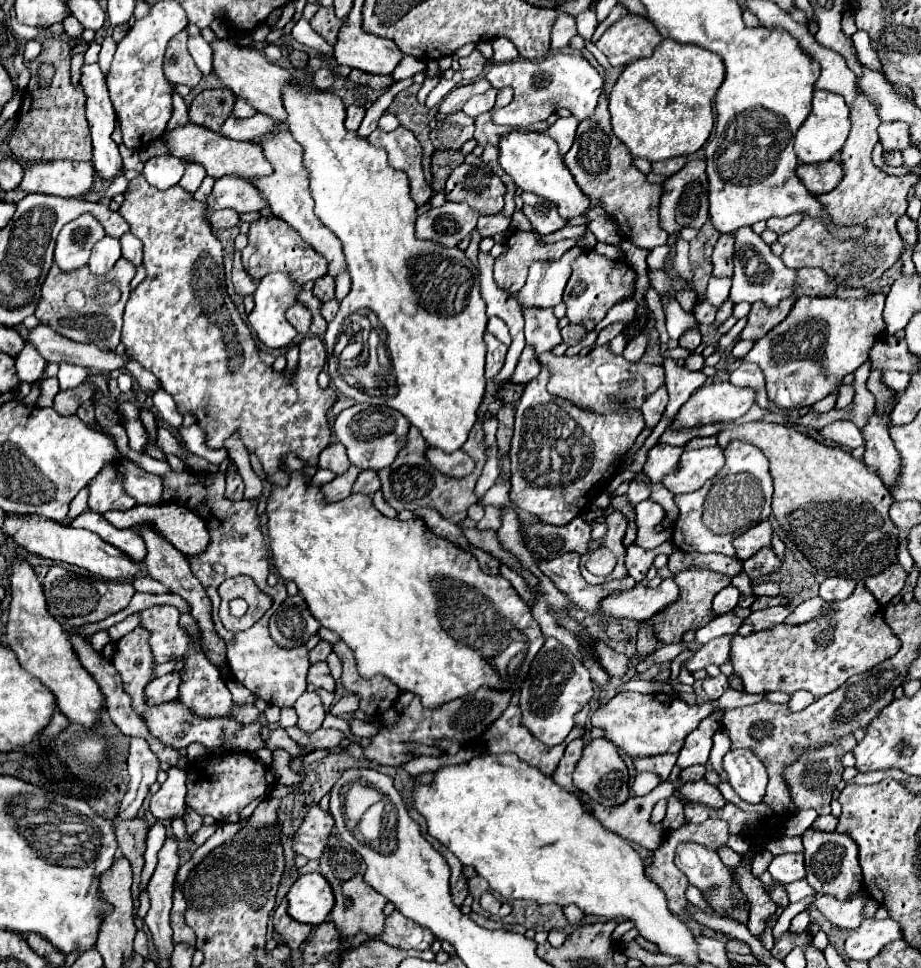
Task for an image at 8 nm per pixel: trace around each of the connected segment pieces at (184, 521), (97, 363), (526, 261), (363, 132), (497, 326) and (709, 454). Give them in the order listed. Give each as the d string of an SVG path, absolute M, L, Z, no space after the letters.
M177 502L161 504L155 508L133 506L127 512L105 512L103 516L117 528L135 528L139 522L151 522L155 526L155 530L165 540L169 540L177 550L181 550L187 558L195 558L195 554L203 554L203 550L207 550L207 542L211 542L211 536L207 534L207 522L203 522L203 518L199 518L199 514L191 514L191 510L187 510L185 506L179 506Z
M37 326L31 330L29 342L39 350L39 354L47 362L71 362L87 368L95 368L97 372L111 372L117 368L125 368L125 362L129 360L127 354L117 356L109 350L99 350L93 344L81 344L73 342L69 338L63 338L49 326Z
M517 230L505 242L505 252L495 260L495 280L499 288L507 288L513 296L523 288L527 270L535 260L559 258L575 246L575 240L559 240L555 244L539 244L533 232Z
M406 78L395 82L390 86L386 93L378 98L378 100L373 103L370 108L365 112L365 116L361 122L359 129L357 130L358 135L362 138L367 138L373 131L378 127L378 121L383 112L387 109L389 104L391 104L394 96L407 89L413 84L413 78Z
M491 316L489 318L489 322L487 322L487 330L495 336L495 338L499 338L503 344L511 344L511 334L509 334L509 328L507 328L507 324L499 318L499 316Z
M719 446L683 452L679 472L673 476L665 476L663 486L673 494L695 492L707 480L711 480L723 468L723 464L725 464L725 456Z

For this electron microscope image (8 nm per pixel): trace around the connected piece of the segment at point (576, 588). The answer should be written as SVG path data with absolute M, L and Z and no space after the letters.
M567 552L563 556L557 556L553 560L537 560L539 570L549 576L555 586L559 586L561 592L569 596L569 600L581 608L587 610L589 614L595 614L599 608L599 602L611 594L613 590L627 590L635 586L633 578L621 578L621 580L611 580L603 582L597 586L591 586L585 582L581 576L581 556L575 552Z

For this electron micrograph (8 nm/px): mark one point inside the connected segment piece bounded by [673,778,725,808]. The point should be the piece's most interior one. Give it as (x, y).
(702, 791)

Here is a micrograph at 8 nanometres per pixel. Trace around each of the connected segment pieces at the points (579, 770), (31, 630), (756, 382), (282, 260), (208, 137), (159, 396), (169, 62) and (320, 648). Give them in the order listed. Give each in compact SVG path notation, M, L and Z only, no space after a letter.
M593 738L585 746L583 756L577 762L577 768L573 772L573 784L603 806L615 806L625 802L629 796L629 770L623 756L619 754L619 748L613 746L609 738Z
M15 556L11 562L11 606L9 606L9 624L7 624L7 644L17 654L19 664L39 678L57 698L59 710L71 720L85 728L95 728L101 712L105 710L105 698L99 690L97 682L83 670L77 656L73 654L69 634L63 630L63 626L49 614L45 596L41 590L41 584L37 580L35 570L31 564Z
M741 362L731 374L729 374L729 380L731 384L737 384L737 386L751 386L755 390L759 390L759 398L763 398L763 408L771 408L771 402L765 394L765 382L763 382L763 374L761 370L755 366L755 364L747 364L747 362Z
M259 218L257 222L251 222L247 236L249 244L247 248L243 248L243 266L255 280L263 278L269 272L281 270L287 272L293 280L305 284L327 274L327 260L321 254L317 254L309 244L305 244L295 228L291 228L287 222L279 218Z
M191 122L185 124L185 126L175 128L169 134L165 134L163 140L171 148L171 154L175 154L181 160L203 164L205 170L207 170L207 174L213 176L213 178L239 176L239 178L251 180L251 178L271 176L271 164L267 162L267 158L263 158L263 146L261 146L261 142L229 140L229 138L223 138L219 132L203 130L203 126L195 126Z
M159 388L159 390L153 394L153 404L155 404L155 408L159 410L159 414L161 414L171 426L175 426L175 428L181 426L181 414L179 414L177 408L173 406L173 398L171 398L165 390Z
M181 30L171 38L165 52L165 76L173 84L187 84L195 88L201 80L201 72L197 70L189 50L187 50L187 30Z
M319 640L319 644L309 652L309 660L311 660L311 664L325 660L325 658L329 656L329 652L331 652L331 650L333 650L333 648L331 648L331 644L329 644L329 642Z

